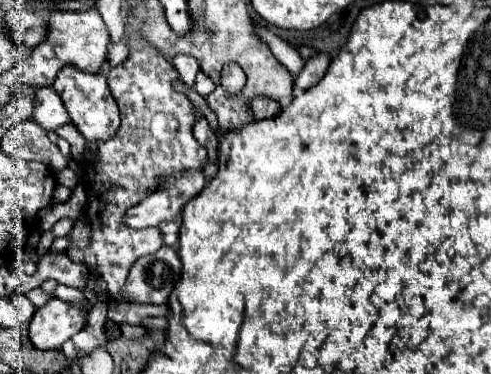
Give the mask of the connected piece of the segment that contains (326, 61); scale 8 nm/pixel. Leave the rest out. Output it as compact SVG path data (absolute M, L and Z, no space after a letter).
M316 53L314 57L310 57L310 59L304 63L302 71L300 71L298 77L294 79L294 85L296 85L298 89L314 87L314 85L324 77L328 65L330 65L330 55L326 55L326 53Z

